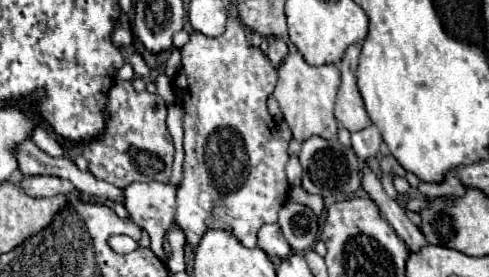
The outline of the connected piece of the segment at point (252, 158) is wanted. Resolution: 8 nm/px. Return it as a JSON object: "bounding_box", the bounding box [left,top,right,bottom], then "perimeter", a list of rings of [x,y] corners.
{"bounding_box":[174,18,290,250],"perimeter":[[[228,18],[226,32],[222,36],[208,38],[208,36],[196,32],[196,34],[190,36],[190,42],[182,48],[182,70],[174,78],[174,84],[176,84],[176,90],[178,90],[178,98],[182,100],[184,110],[186,110],[186,118],[184,118],[184,152],[186,152],[186,158],[184,158],[184,180],[182,180],[182,184],[176,192],[176,202],[178,202],[176,224],[186,234],[186,242],[192,246],[192,250],[196,250],[200,238],[208,230],[226,230],[226,232],[234,234],[240,240],[240,244],[244,244],[246,248],[254,248],[256,246],[256,234],[258,234],[260,226],[278,222],[278,212],[284,206],[284,202],[288,200],[290,186],[288,186],[286,172],[284,172],[286,162],[288,162],[288,142],[284,142],[280,134],[272,134],[274,120],[272,120],[272,116],[268,114],[268,108],[266,108],[266,98],[274,92],[276,80],[278,80],[278,76],[276,76],[276,70],[272,68],[270,60],[260,52],[260,48],[256,48],[248,42],[246,30],[244,30],[244,26],[240,24],[238,18]]]}

